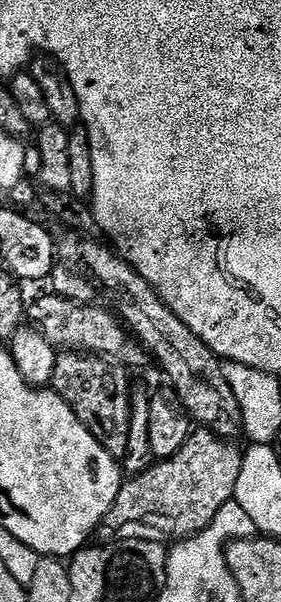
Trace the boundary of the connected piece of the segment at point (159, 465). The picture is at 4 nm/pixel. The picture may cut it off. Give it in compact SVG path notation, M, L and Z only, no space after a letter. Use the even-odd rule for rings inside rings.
M199 427L191 434L191 438L177 451L177 455L156 460L146 473L128 480L119 488L117 499L109 511L106 519L108 526L115 529L123 529L126 525L135 525L138 521L164 521L171 533L176 533L176 538L186 539L194 537L196 533L205 531L219 516L221 507L229 503L236 496L235 488L241 485L241 463L244 450L222 441L218 432L207 427Z

